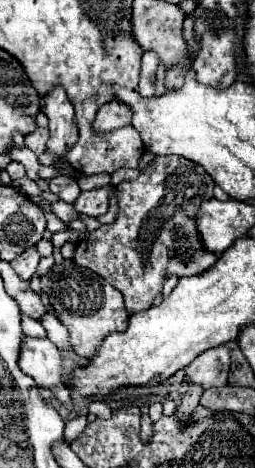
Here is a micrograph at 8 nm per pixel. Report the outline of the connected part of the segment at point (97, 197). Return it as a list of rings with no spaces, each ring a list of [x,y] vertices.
[[[110,186],[90,190],[90,192],[82,192],[74,202],[76,212],[84,214],[84,216],[92,216],[92,218],[98,218],[98,216],[106,214],[106,210],[108,210],[108,192],[110,192]]]

